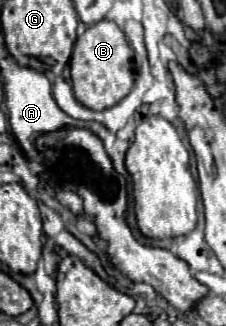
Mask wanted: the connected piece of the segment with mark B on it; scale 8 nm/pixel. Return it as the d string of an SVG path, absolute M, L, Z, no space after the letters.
M100 21L84 31L74 45L70 59L70 75L76 99L94 111L104 111L120 103L136 81L134 73L134 49L128 45L124 31L114 21Z

